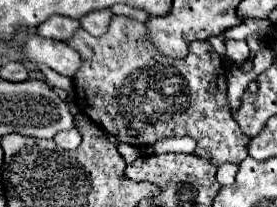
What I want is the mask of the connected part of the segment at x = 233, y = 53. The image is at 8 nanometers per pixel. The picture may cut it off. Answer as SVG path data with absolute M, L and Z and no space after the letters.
M226 40L227 55L236 64L242 64L250 57L249 47L244 40Z

